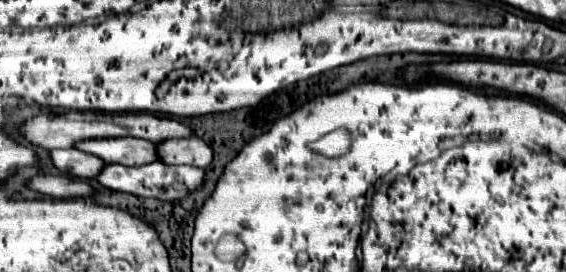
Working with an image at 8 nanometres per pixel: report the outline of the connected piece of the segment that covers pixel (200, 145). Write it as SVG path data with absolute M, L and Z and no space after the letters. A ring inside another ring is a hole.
M198 136L162 140L156 144L156 154L158 154L158 160L164 162L166 166L188 164L196 168L206 168L214 156L212 148Z

